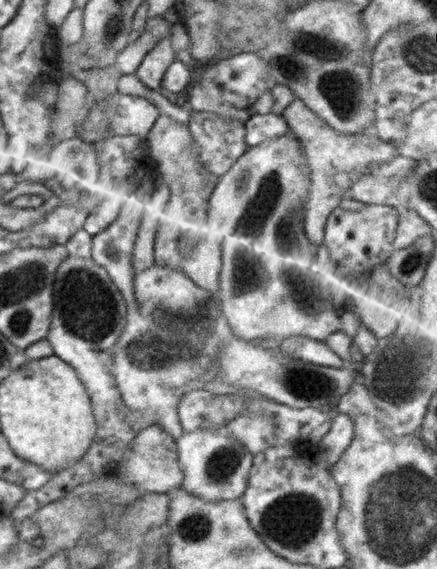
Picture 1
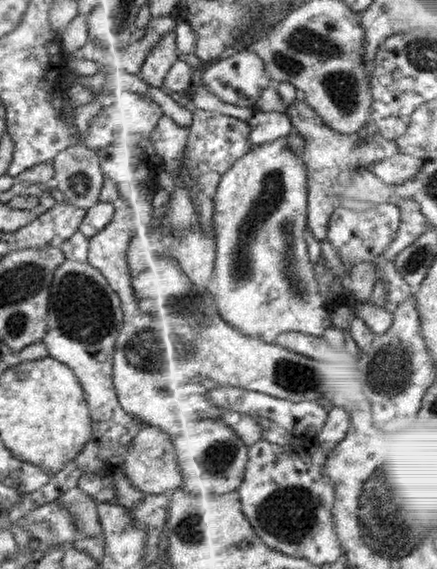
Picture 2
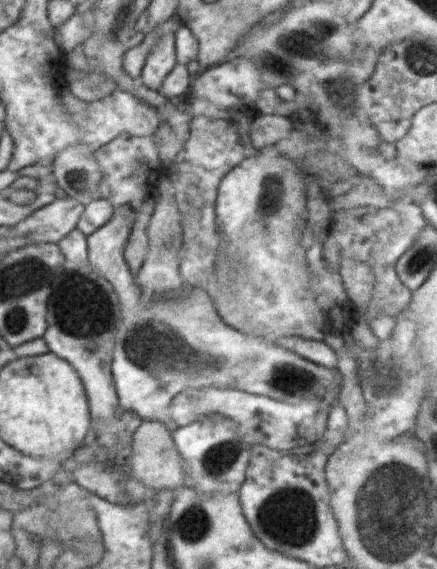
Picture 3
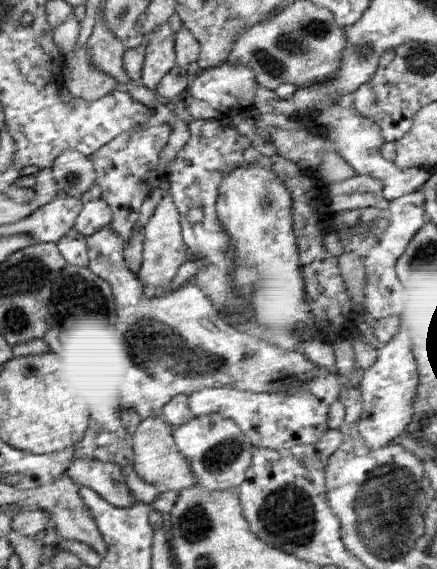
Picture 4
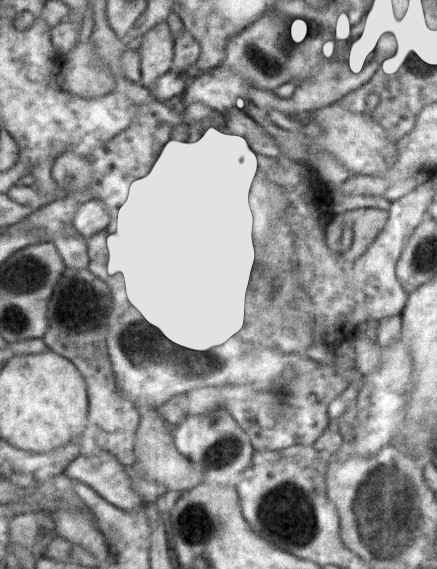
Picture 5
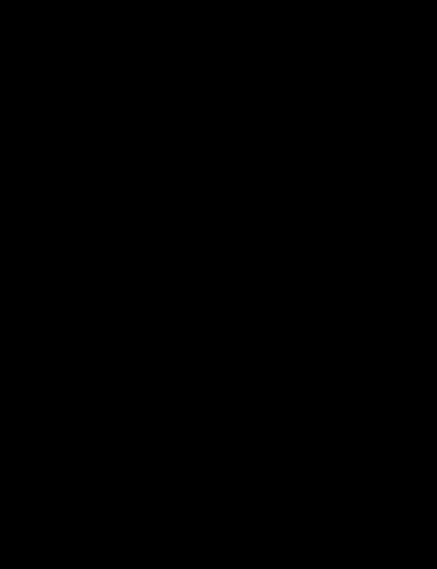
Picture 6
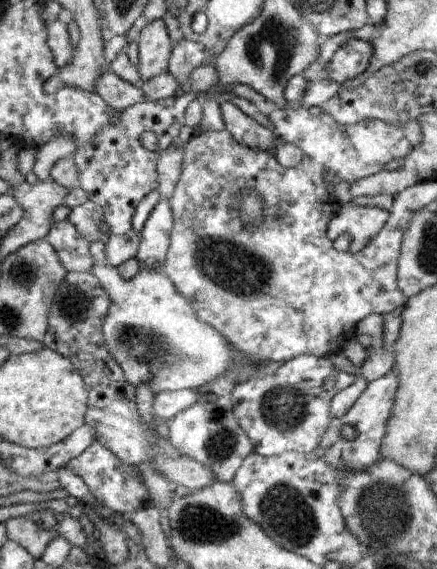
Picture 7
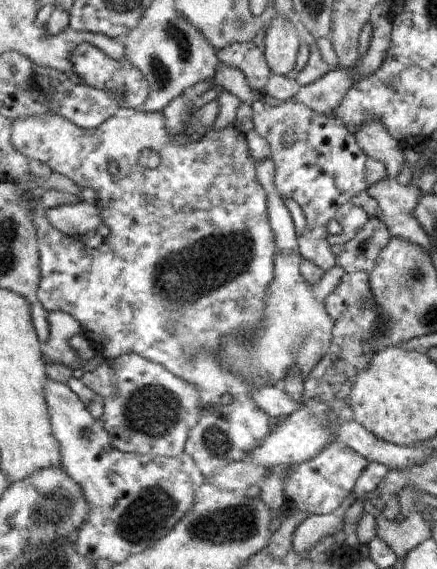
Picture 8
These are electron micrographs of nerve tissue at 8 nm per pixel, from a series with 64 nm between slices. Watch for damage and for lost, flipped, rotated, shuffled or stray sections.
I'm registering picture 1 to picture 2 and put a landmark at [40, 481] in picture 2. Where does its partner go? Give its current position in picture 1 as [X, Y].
[44, 479]

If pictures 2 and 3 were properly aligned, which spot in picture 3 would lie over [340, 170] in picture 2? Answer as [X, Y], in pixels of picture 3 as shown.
[340, 174]

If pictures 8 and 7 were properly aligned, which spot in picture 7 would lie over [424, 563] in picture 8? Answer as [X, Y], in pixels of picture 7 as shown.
[12, 563]

